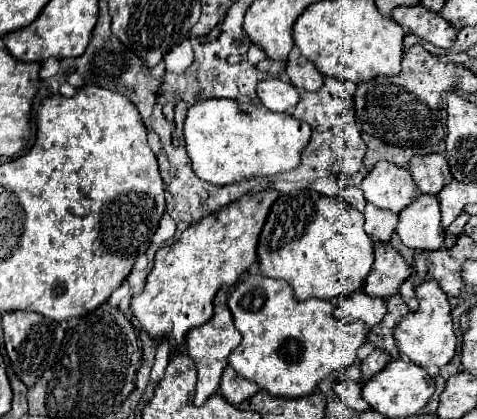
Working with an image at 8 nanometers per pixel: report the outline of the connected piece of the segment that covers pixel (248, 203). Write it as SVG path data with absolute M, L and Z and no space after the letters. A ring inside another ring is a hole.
M264 190L258 194L244 194L238 202L228 204L220 212L214 212L182 232L172 244L164 246L154 256L154 266L146 278L140 296L132 298L132 312L146 332L158 340L168 338L172 350L184 344L186 332L206 324L212 316L212 300L220 286L232 286L258 260L256 244L270 206L280 196L276 190Z

